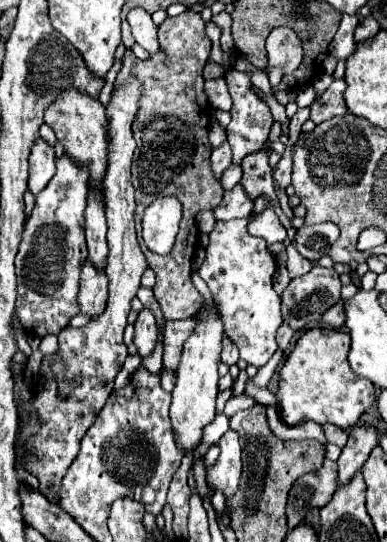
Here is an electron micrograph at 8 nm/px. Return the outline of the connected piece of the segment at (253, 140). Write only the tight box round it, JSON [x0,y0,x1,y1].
[225,68,273,164]

